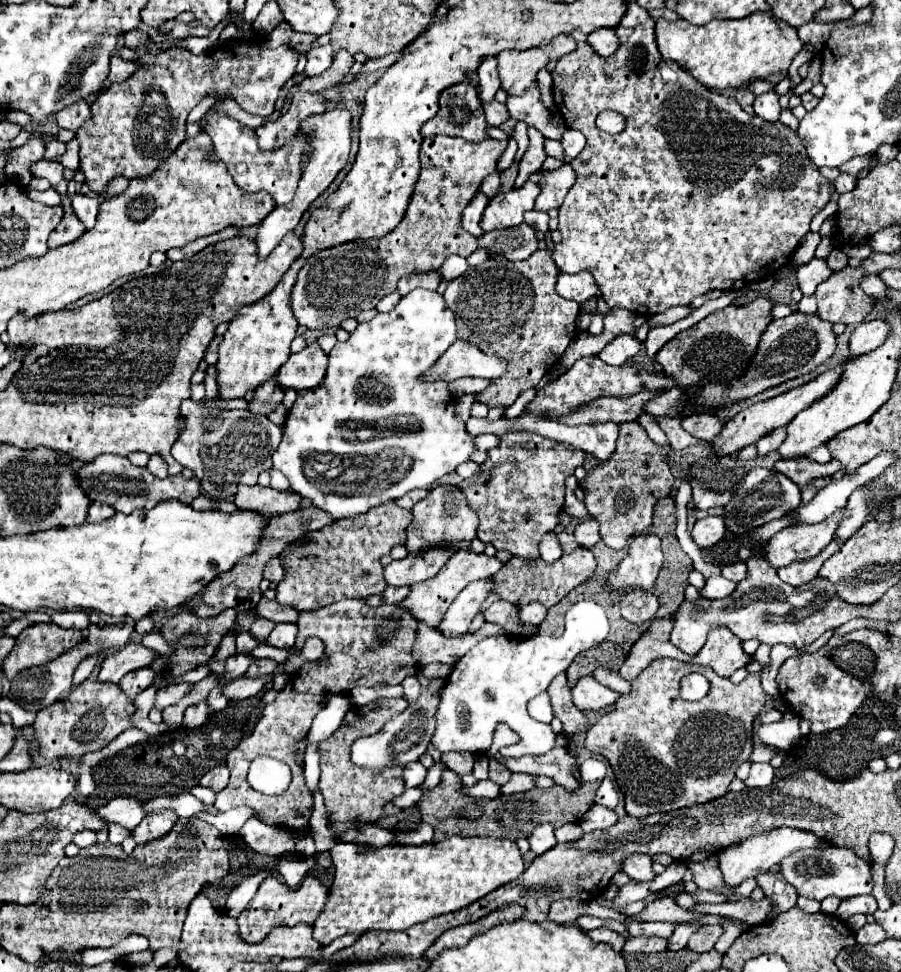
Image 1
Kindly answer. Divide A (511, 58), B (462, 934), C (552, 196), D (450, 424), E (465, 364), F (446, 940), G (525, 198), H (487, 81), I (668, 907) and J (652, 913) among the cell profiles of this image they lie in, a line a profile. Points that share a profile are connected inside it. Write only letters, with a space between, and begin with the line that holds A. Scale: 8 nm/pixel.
A
B F
C
D
E
G
H
I J

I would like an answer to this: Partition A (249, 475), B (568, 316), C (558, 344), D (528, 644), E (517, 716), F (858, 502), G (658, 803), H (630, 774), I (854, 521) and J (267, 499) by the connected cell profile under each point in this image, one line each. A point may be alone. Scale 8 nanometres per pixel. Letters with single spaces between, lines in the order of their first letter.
A
B C
D E
F I
G H
J

